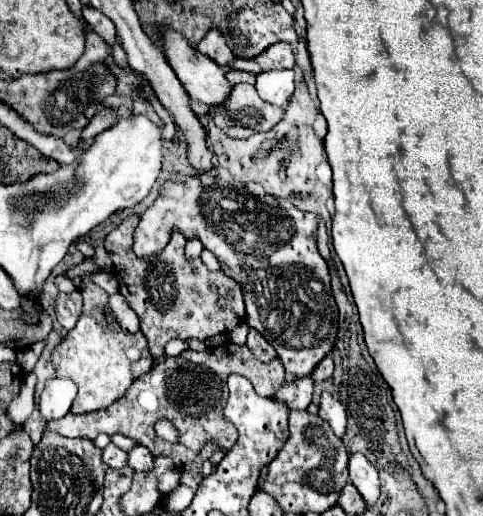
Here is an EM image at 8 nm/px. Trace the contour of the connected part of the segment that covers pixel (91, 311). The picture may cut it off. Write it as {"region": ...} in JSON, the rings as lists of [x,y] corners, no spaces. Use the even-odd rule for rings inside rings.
{"region":[[[82,273],[80,293],[84,299],[82,315],[74,329],[52,351],[52,365],[58,377],[68,377],[78,385],[78,395],[72,403],[71,413],[82,414],[110,407],[124,391],[132,385],[136,377],[146,373],[154,359],[150,357],[146,339],[140,331],[124,333],[116,317],[108,311],[108,293],[92,283],[90,273]]]}

